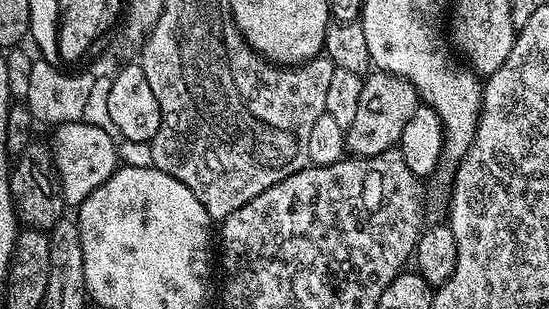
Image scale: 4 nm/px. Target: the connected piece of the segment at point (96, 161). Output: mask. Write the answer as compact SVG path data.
M83 120L58 124L52 131L53 162L57 168L57 178L61 181L61 193L65 196L66 206L80 207L87 195L91 195L95 187L107 183L107 179L111 179L118 169L118 142L107 130L91 126Z

